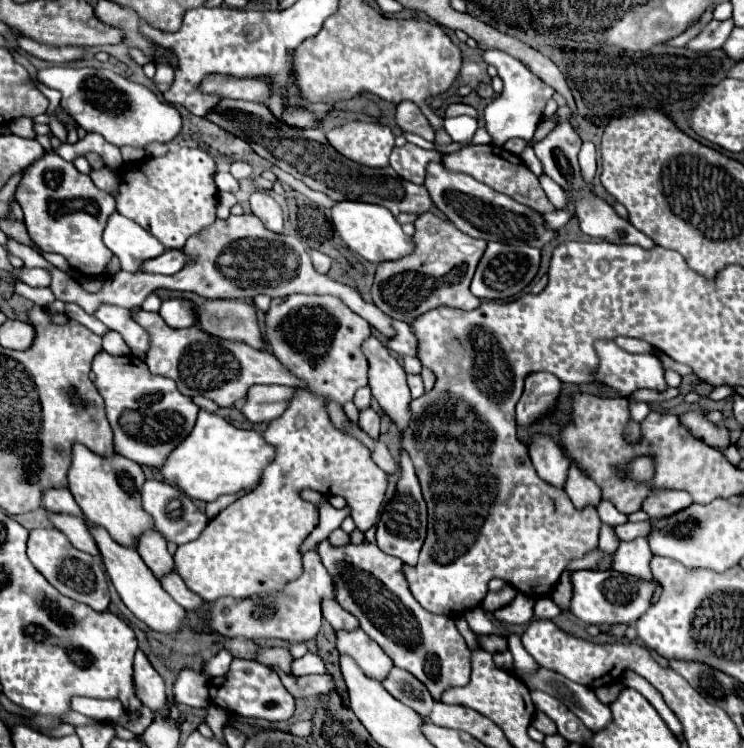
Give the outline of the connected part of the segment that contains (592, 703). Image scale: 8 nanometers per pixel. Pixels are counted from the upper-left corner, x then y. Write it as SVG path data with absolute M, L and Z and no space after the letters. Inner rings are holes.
M539 666L535 672L521 676L521 680L529 690L541 690L561 700L593 732L605 728L611 722L609 706L601 704L591 688L575 684L555 670Z

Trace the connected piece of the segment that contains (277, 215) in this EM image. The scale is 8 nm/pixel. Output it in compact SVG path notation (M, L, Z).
M253 192L249 196L251 202L251 212L255 216L261 218L261 222L265 224L265 228L273 230L273 232L283 232L283 212L281 206L265 192Z

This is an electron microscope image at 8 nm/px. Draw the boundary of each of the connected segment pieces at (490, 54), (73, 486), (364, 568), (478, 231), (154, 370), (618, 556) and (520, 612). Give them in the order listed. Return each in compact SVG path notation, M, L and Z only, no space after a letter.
M485 50L481 54L481 58L485 64L497 68L497 74L505 84L503 92L493 102L489 102L485 106L485 124L487 124L487 132L493 138L493 144L501 146L511 138L521 138L527 144L531 144L533 134L537 130L537 124L543 118L543 110L545 110L548 100L555 94L555 91L541 78L537 78L527 66L523 66L517 58L505 54L501 50Z
M73 444L71 468L67 472L67 480L69 480L69 490L79 508L83 510L83 514L87 516L87 520L91 524L103 526L113 540L125 546L133 546L143 530L153 530L151 524L153 520L149 518L149 514L145 514L145 510L141 510L139 504L141 502L139 490L145 482L145 476L137 462L127 460L119 454L99 456L93 454L83 444Z
M323 540L317 544L317 554L321 556L323 566L333 578L335 586L335 600L349 610L357 620L359 626L365 630L369 638L373 638L385 654L393 660L395 666L401 666L403 670L409 670L413 676L417 676L435 700L441 698L441 694L447 688L453 686L465 686L471 676L471 650L467 648L463 636L455 628L453 620L449 616L437 616L427 612L419 606L419 602L409 592L409 584L403 576L403 562L395 556L387 556L381 552L375 544L347 544L347 546L333 546L331 542Z
M429 162L425 172L423 186L429 190L429 196L433 204L465 234L481 240L495 240L495 242L513 242L513 244L529 244L543 248L549 240L553 240L557 234L549 230L541 218L539 212L517 204L515 200L509 200L505 194L499 194L497 190L481 184L469 174L451 172L443 166L443 162Z
M137 312L133 316L151 336L151 348L145 358L151 374L159 374L175 380L181 394L211 398L217 406L233 406L247 396L247 390L255 384L283 384L289 388L309 390L309 386L293 376L273 354L253 350L241 342L229 342L223 338L211 338L201 334L197 326L173 330L157 312Z
M647 538L621 542L619 550L615 552L613 570L621 572L621 574L631 574L631 576L637 576L637 578L649 582L653 578L651 568L649 568L651 558L653 558L653 552L649 550Z
M517 594L515 600L495 612L497 620L503 620L507 624L527 624L533 618L533 598L525 598L525 594Z

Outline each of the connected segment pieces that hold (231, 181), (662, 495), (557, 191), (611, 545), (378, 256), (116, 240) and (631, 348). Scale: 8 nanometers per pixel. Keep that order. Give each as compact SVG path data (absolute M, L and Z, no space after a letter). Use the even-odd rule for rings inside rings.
M217 172L215 174L215 184L221 192L231 192L235 194L239 190L239 182L229 174L229 172Z
M659 490L649 500L645 500L643 510L651 518L667 518L677 514L679 510L685 510L693 504L691 496L685 492L675 492L675 490Z
M543 174L539 180L541 180L541 186L543 186L543 190L545 190L549 202L551 202L553 206L557 206L557 210L567 210L567 198L565 198L565 192L563 192L549 176L545 176L545 174Z
M603 524L603 526L601 526L601 534L599 534L599 548L601 548L603 552L611 552L611 554L613 554L613 550L617 550L619 542L621 542L621 540L617 538L615 528L609 526L609 524Z
M345 200L345 202L337 202L331 208L331 212L333 212L333 226L341 234L341 238L347 242L347 246L373 264L387 262L387 260L399 260L413 252L411 236L407 236L401 230L401 224L383 206Z
M117 212L107 222L103 242L119 258L121 270L133 274L141 272L141 264L145 260L157 258L165 252L165 246L155 236Z
M619 336L615 340L623 350L627 352L633 352L633 354L645 354L645 352L653 352L655 348L649 346L645 340L637 340L637 338L625 338L625 336Z

